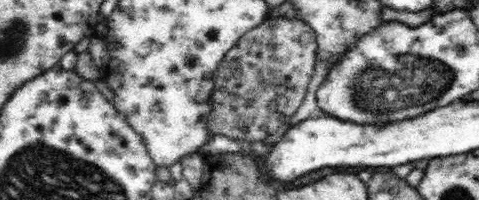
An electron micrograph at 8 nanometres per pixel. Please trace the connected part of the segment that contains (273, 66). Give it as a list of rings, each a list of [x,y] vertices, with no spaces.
[[[270,16],[256,28],[250,29],[221,60],[218,80],[214,78],[216,94],[214,100],[214,112],[206,114],[206,124],[216,134],[224,134],[234,140],[250,140],[250,142],[261,141],[262,138],[270,136],[282,122],[291,118],[298,110],[304,96],[308,82],[312,80],[316,56],[318,53],[318,41],[316,41],[314,30],[302,20],[285,16]]]

